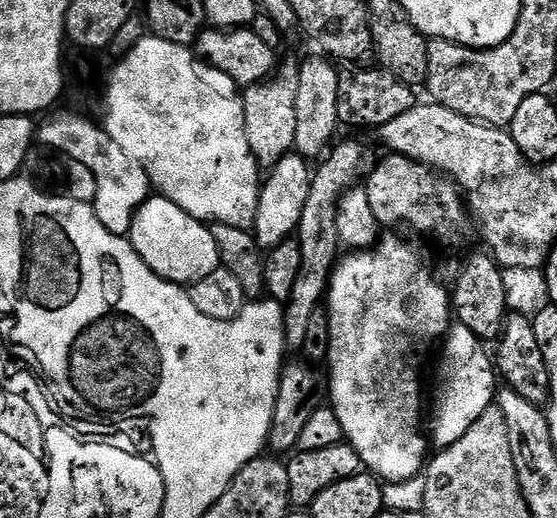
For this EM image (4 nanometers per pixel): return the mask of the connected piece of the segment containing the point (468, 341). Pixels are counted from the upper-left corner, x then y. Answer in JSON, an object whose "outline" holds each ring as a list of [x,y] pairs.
{"outline":[[[460,324],[449,327],[443,339],[441,363],[437,366],[437,415],[433,418],[431,442],[434,447],[444,448],[455,444],[489,406],[494,405],[495,391],[499,386],[499,375],[494,359],[485,351],[486,343],[471,332],[471,328]]]}

